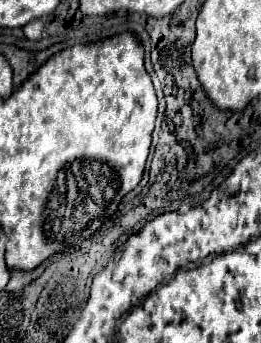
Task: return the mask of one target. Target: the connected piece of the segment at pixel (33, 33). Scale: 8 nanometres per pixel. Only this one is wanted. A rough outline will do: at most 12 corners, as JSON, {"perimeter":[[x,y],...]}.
{"perimeter":[[33,20],[23,28],[29,40],[39,40],[43,20]]}

